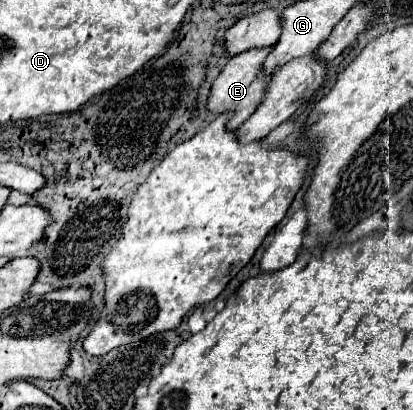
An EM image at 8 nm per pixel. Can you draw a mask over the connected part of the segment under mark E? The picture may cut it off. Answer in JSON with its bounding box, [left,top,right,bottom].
[206,48,272,130]

